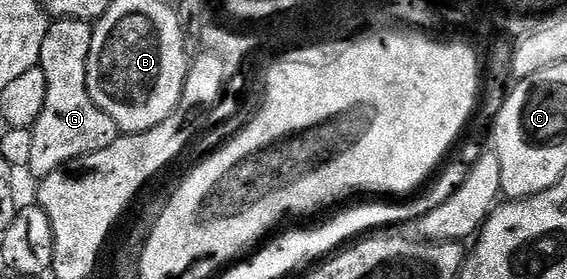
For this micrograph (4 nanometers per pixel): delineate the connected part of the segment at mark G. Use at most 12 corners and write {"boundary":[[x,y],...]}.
{"boundary":[[49,22],[37,180],[106,149],[116,123],[88,92],[93,24]]}

